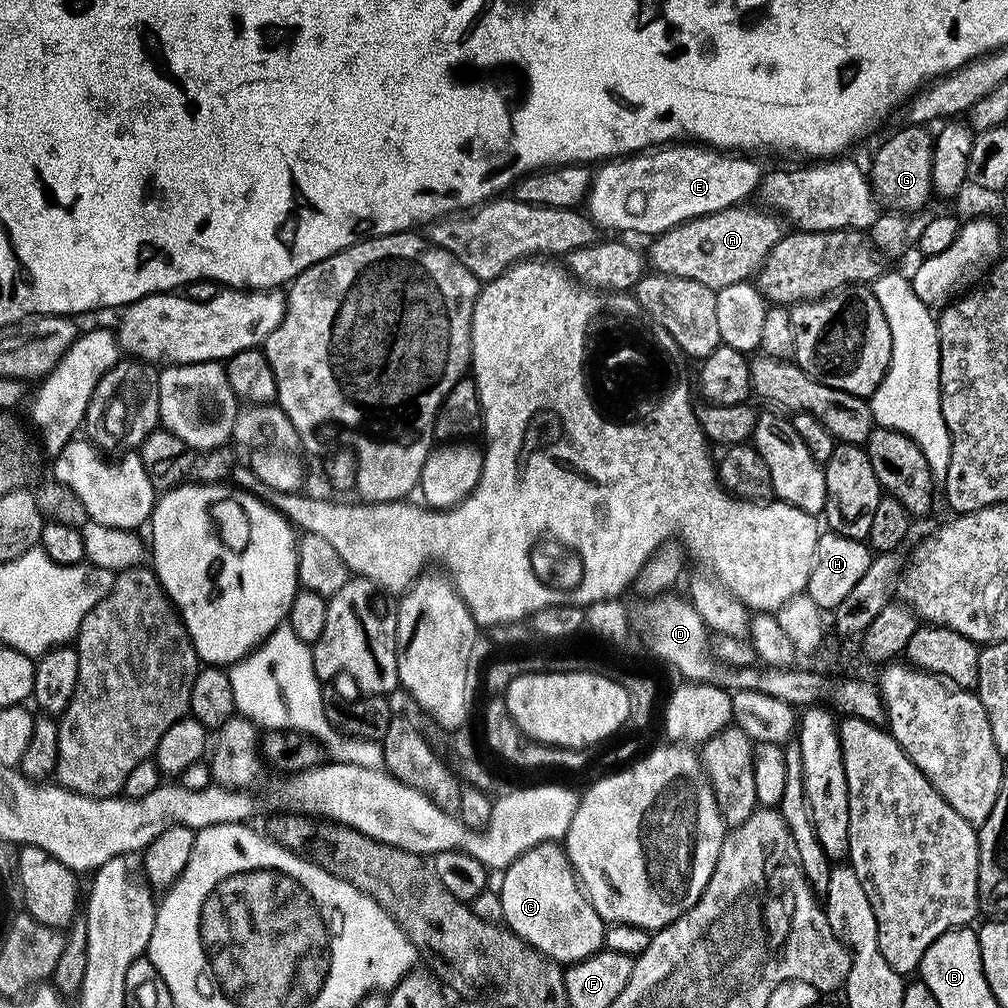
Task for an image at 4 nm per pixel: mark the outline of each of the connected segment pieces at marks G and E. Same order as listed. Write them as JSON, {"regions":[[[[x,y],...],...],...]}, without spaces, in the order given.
{"regions":[[[[912,126],[909,132],[896,132],[872,156],[870,179],[872,191],[882,198],[885,205],[893,204],[900,214],[921,211],[928,199],[933,199],[932,159],[934,158],[933,133],[920,126]]],[[[676,142],[671,146],[660,146],[655,150],[613,158],[595,169],[592,188],[588,191],[586,212],[592,223],[601,229],[613,228],[616,231],[613,233],[616,234],[641,232],[647,238],[655,238],[688,220],[743,205],[747,201],[744,199],[751,192],[753,195],[760,186],[762,169],[760,170],[760,164],[756,160],[759,159],[701,146],[696,142]]]]}

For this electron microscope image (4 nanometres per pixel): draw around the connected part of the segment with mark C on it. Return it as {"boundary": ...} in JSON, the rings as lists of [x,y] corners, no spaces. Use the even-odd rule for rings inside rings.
{"boundary":[[[563,843],[539,844],[526,850],[509,868],[503,869],[501,876],[504,877],[500,880],[498,891],[502,898],[503,923],[513,934],[521,936],[530,946],[537,948],[543,956],[549,956],[561,966],[567,966],[590,958],[604,948],[606,921],[584,895]]]}

